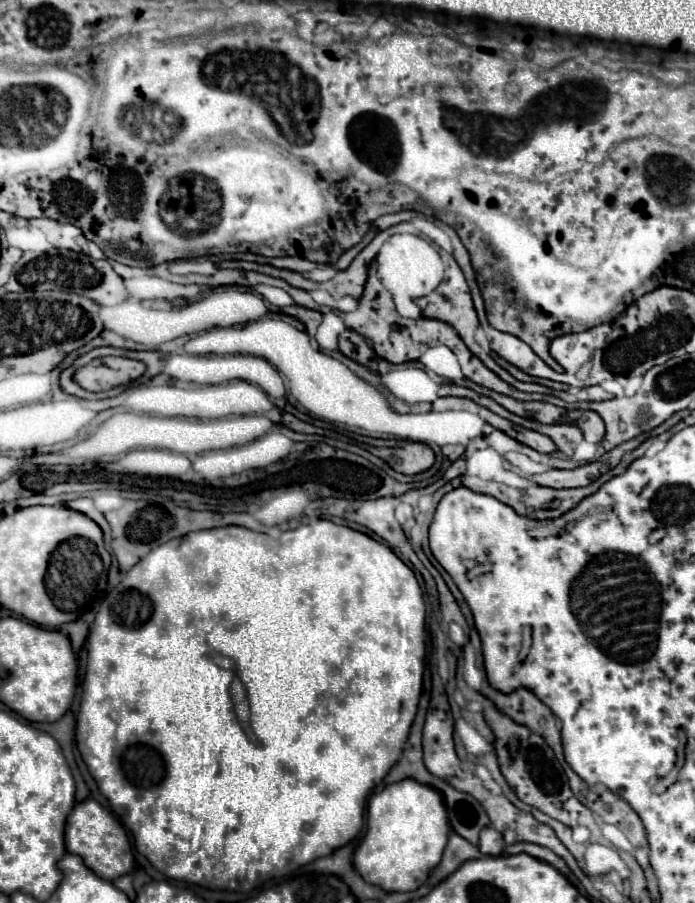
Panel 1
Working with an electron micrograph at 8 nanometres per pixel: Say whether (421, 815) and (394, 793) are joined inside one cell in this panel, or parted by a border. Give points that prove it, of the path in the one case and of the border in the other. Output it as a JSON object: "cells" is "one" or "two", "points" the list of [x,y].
{"cells":"one","points":[[417,808]]}

